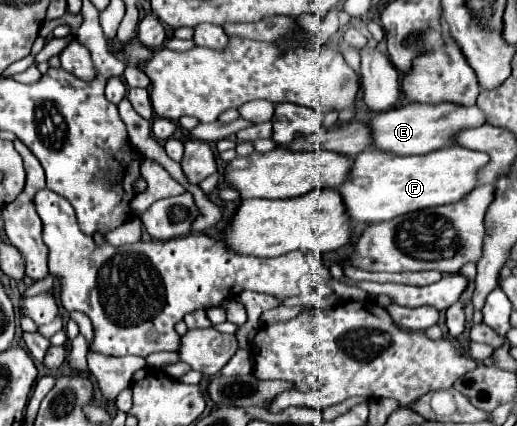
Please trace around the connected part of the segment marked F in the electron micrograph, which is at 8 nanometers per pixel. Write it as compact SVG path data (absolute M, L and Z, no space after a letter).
M461 145L437 149L427 155L393 155L371 149L355 157L349 179L337 189L353 221L379 223L411 211L461 201L471 189L475 189L477 173L487 161L487 153Z

